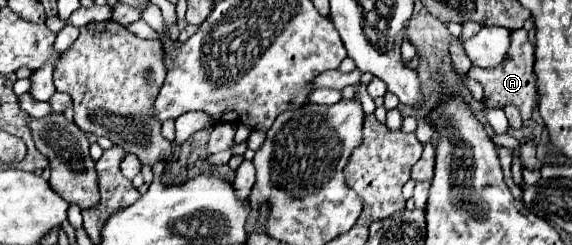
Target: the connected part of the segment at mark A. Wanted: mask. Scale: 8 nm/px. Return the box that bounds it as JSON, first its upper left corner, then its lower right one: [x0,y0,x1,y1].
[469,28,537,120]

